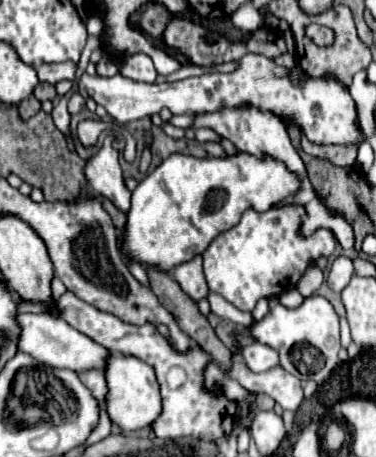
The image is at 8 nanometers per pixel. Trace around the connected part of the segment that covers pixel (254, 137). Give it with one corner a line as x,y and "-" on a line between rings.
245,105
243,109
217,109
215,113
199,113
193,117
193,127
209,127
217,135
227,137
239,151
247,153
259,153
259,155
269,155
279,161
283,161
293,173
297,173
301,179
305,179
305,165
291,145
291,139
287,135
287,129
279,117
273,113
263,113
261,109
251,109
251,105

